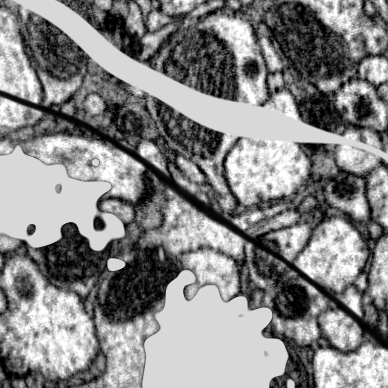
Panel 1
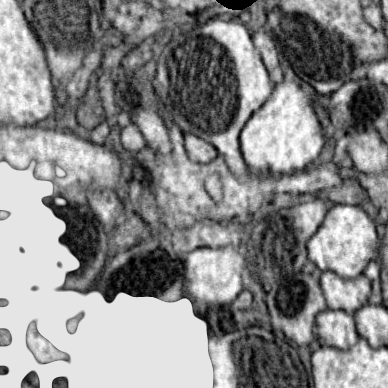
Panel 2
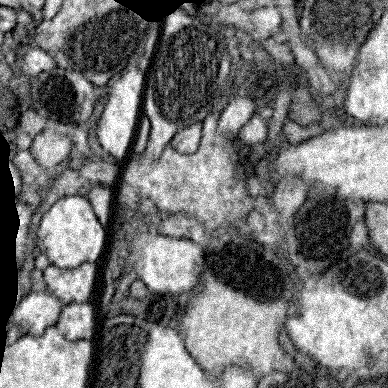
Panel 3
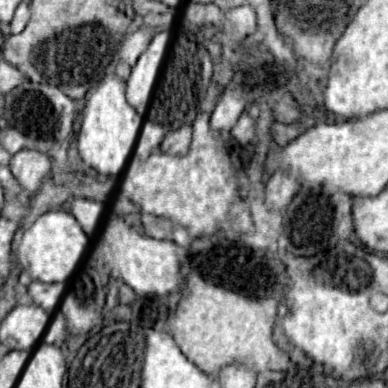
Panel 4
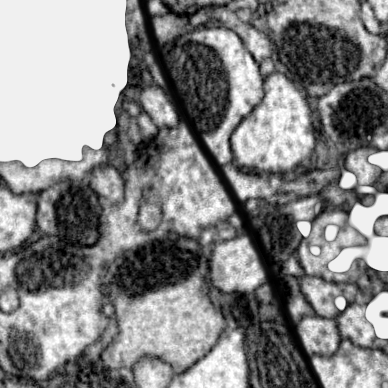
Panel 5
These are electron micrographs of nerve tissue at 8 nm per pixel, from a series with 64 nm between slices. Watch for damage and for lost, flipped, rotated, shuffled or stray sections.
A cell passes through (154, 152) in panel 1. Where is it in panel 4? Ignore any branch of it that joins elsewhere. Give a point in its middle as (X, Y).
(224, 117)

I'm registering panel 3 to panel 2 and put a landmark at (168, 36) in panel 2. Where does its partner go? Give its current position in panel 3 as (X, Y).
(222, 28)

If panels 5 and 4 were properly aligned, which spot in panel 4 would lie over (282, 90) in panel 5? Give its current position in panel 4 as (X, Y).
(108, 91)

